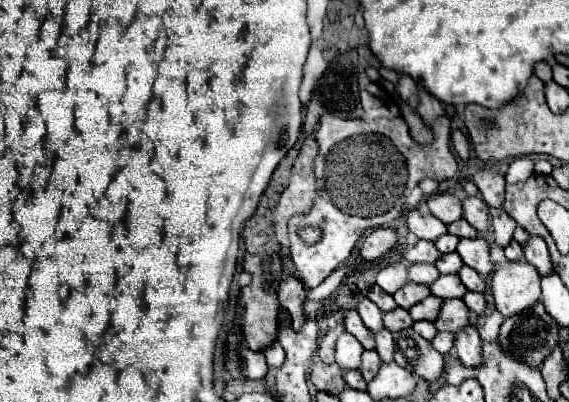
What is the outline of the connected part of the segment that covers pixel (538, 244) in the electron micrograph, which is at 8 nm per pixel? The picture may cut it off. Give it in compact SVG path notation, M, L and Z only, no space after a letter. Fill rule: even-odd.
M529 236L527 244L523 246L523 252L525 252L525 260L529 264L533 264L541 276L545 276L545 274L549 274L553 270L547 244L545 244L545 240L541 236Z

